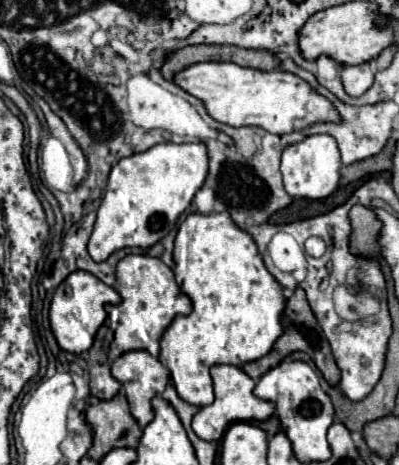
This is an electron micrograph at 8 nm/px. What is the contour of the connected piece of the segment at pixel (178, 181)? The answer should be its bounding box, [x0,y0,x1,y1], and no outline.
[89,143,209,261]

